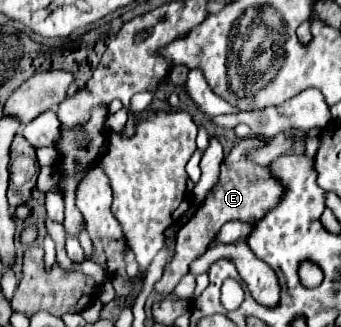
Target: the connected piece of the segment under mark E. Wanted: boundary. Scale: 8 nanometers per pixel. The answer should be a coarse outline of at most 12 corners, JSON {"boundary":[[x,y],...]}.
{"boundary":[[245,139],[221,165],[219,183],[177,233],[177,253],[155,283],[173,293],[213,235],[233,219],[255,223],[281,201],[269,167]]}

